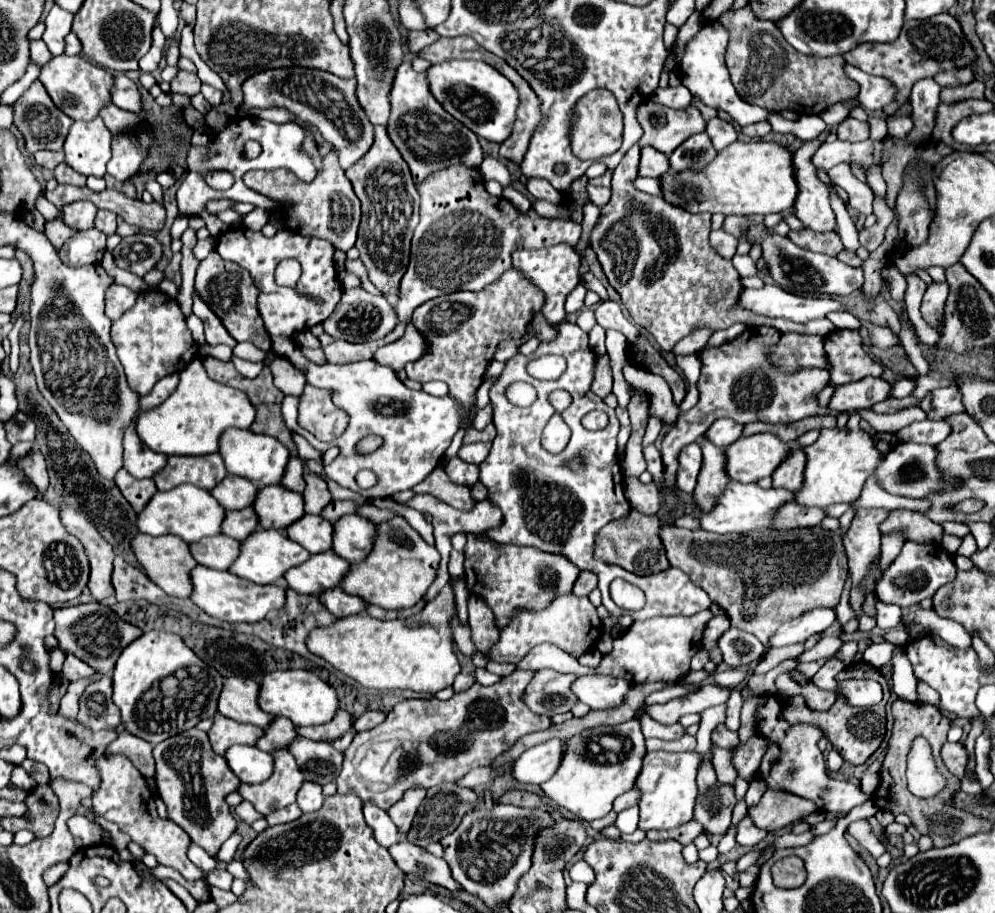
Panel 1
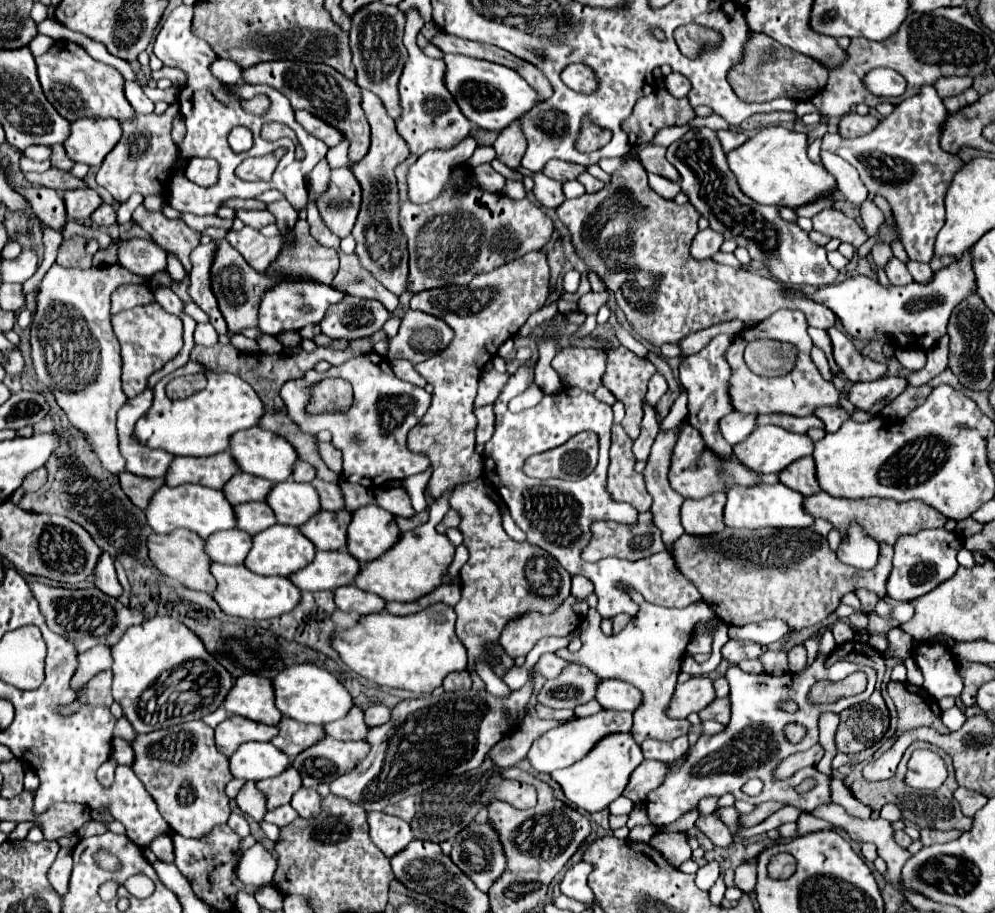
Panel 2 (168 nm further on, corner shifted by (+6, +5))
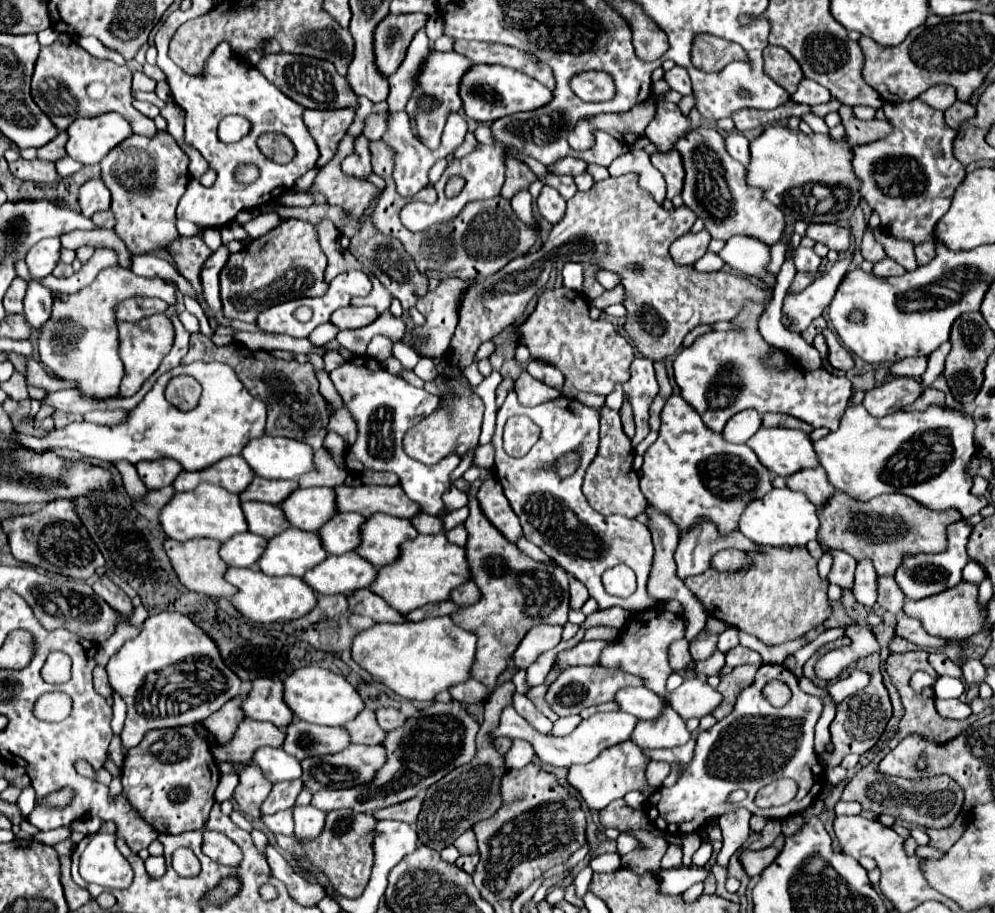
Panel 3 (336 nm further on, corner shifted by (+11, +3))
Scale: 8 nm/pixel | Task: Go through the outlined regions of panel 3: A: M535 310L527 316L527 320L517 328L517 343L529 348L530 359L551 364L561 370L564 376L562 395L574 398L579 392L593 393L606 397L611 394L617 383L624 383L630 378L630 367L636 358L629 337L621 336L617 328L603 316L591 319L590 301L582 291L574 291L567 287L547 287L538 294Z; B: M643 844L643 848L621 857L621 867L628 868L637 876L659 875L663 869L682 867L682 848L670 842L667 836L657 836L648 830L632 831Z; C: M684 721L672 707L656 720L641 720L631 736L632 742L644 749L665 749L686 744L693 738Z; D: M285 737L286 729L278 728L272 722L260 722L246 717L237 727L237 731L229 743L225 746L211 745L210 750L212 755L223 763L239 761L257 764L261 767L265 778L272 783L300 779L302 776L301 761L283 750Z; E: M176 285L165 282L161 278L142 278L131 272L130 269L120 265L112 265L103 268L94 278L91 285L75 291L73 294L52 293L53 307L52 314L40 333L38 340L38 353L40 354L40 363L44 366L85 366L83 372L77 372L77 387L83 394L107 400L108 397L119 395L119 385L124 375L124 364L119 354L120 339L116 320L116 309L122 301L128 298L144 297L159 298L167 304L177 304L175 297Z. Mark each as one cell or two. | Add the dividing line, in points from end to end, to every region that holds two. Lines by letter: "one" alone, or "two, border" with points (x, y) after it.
A: one
B: two, border (670, 842), (660, 859), (661, 869)
C: one
D: two, border (282, 747), (263, 746), (252, 755), (249, 762)
E: one

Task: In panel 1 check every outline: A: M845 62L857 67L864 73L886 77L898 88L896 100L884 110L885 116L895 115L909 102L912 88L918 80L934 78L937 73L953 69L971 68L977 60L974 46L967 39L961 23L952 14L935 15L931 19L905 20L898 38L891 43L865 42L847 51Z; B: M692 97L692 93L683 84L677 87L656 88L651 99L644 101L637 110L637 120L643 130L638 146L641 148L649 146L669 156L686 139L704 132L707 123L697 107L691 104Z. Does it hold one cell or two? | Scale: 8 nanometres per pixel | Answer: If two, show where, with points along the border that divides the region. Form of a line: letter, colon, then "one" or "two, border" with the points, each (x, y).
A: one
B: two, border (651, 99), (660, 104), (678, 109), (688, 106), (690, 103)

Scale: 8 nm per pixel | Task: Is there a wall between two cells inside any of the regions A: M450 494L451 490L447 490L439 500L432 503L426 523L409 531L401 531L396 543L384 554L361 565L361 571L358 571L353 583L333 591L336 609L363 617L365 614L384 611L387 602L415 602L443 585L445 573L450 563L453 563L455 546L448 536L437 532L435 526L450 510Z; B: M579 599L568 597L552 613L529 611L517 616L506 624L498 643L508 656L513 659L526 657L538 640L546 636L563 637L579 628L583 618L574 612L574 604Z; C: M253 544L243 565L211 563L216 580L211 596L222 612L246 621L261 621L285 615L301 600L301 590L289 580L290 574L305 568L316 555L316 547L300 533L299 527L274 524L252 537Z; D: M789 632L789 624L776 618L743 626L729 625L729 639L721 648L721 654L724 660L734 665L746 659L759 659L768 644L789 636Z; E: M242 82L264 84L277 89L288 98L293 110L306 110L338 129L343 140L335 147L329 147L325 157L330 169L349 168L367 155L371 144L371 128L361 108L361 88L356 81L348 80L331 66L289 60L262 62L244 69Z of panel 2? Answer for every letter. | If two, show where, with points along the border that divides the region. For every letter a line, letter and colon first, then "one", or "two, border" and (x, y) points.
A: two, border (354, 582), (358, 588), (377, 594), (385, 602)
B: one
C: two, border (242, 565), (253, 573), (288, 577)
D: two, border (729, 638), (750, 639), (766, 645)
E: two, border (343, 140), (345, 139), (349, 143), (347, 157), (352, 163)

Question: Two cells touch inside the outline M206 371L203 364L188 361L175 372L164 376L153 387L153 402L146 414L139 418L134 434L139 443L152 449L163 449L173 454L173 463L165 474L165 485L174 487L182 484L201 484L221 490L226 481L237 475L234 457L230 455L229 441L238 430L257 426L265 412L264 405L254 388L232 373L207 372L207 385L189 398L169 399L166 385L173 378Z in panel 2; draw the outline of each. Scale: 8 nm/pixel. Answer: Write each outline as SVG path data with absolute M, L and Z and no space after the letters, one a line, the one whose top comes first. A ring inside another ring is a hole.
M188 361L175 372L164 376L153 387L153 402L146 414L139 418L134 434L139 443L152 449L163 449L173 456L208 457L229 449L229 441L238 430L257 426L265 412L254 388L232 373L207 372L207 385L189 398L169 399L166 385L173 378L206 371L203 364Z
M228 450L208 457L176 456L164 480L170 487L190 483L221 490L237 471L239 466Z

